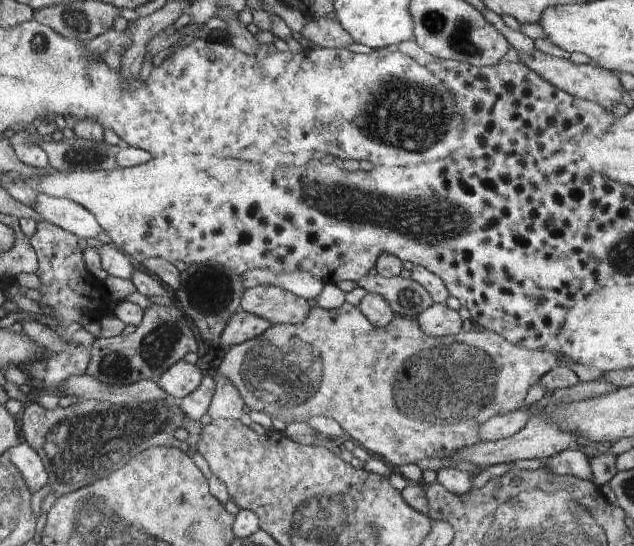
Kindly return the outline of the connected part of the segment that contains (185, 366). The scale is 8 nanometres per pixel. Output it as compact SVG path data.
M180 361L156 381L159 383L160 388L163 388L170 397L183 399L199 388L203 376L200 368L195 364Z

